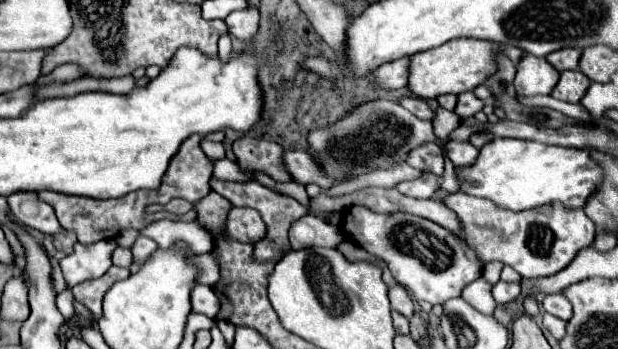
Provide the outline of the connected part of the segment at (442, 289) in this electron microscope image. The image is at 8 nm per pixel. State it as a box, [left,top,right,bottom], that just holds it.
[342,205,484,305]

